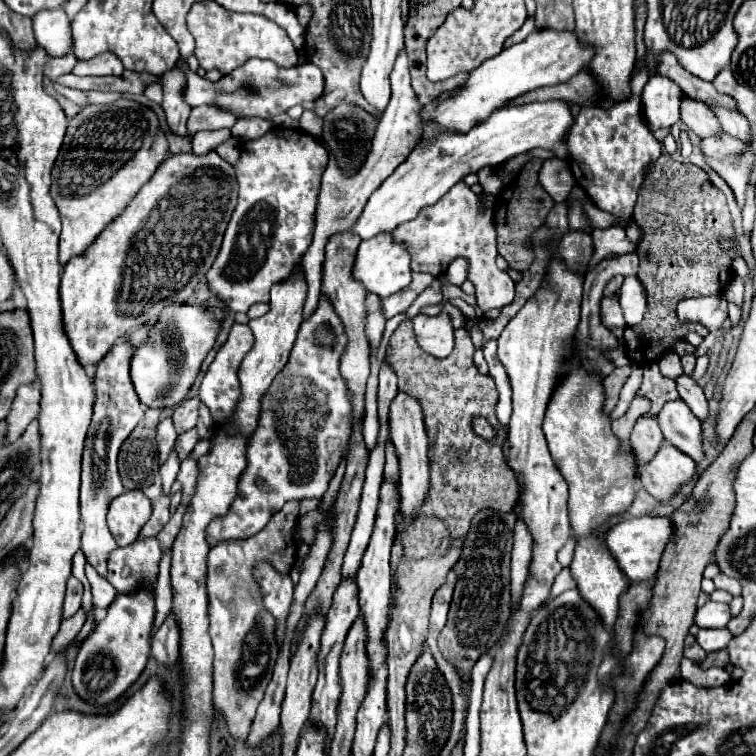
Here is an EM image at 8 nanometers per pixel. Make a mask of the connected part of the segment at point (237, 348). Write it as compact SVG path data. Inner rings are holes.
M235 324L231 328L229 340L221 346L221 350L217 352L215 360L211 362L203 382L201 382L201 402L205 402L213 414L215 426L223 426L225 422L229 422L231 414L235 412L235 402L239 400L239 380L237 380L237 370L239 364L243 360L243 356L251 350L253 346L253 334L249 330L249 326L245 324Z

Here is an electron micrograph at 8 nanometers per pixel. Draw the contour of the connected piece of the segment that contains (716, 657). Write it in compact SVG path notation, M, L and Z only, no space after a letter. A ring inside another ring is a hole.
M719 650L719 652L711 652L711 654L707 654L707 658L701 662L701 666L703 666L703 668L711 668L711 666L719 666L719 668L723 668L723 666L727 666L727 662L729 662L729 654L727 654L727 650Z

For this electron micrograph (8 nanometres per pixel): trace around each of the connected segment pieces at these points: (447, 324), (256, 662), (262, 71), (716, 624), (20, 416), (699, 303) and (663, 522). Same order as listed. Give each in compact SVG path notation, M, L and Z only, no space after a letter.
M441 312L437 316L417 314L413 318L417 344L435 358L447 358L453 350L453 324L449 314Z
M289 502L259 534L247 540L223 540L209 552L209 634L215 648L213 704L235 740L247 738L279 652L275 642L275 620L261 604L259 588L253 580L253 566L257 560L267 560L283 574L291 570L293 556L297 554L297 540L293 534L297 520L299 502Z
M179 58L175 66L179 66L179 70L183 70L183 74L187 78L185 102L191 108L197 108L201 104L215 104L215 102L219 102L221 106L227 106L235 114L243 114L247 118L249 116L271 118L271 116L283 114L295 104L313 102L313 100L321 98L321 94L325 90L325 78L323 78L321 70L317 66L313 66L311 62L303 64L303 66L295 66L295 68L279 68L271 60L251 58L251 60L245 62L245 66L235 68L229 76L223 76L219 82L209 82L209 80L197 76L189 68L187 60L183 60L183 58Z
M707 602L695 612L695 624L699 628L725 628L727 622L731 620L729 606L727 604L717 604L717 602Z
M25 384L17 390L13 408L5 418L7 444L15 442L25 432L25 428L39 416L39 400L41 400L41 392L39 392L37 384Z
M725 294L683 300L677 306L677 314L680 322L701 322L709 332L719 330L727 318Z
M653 516L623 518L619 524L607 530L605 546L611 552L611 556L615 556L615 562L621 568L621 572L627 578L631 578L631 582L641 582L641 580L649 580L655 576L667 538L671 538L669 518L653 518Z

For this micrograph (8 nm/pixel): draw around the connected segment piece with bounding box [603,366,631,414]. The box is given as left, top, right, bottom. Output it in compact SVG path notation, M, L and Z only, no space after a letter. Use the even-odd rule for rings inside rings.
M629 366L615 368L615 370L613 370L605 380L603 380L603 388L605 388L603 412L605 412L605 414L609 414L609 412L615 408L615 404L617 404L617 400L619 400L619 392L621 392L625 380L629 378L629 372L631 372Z

